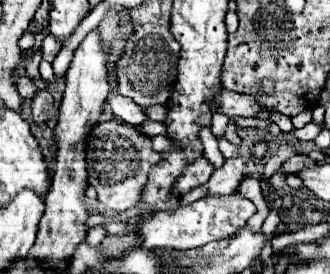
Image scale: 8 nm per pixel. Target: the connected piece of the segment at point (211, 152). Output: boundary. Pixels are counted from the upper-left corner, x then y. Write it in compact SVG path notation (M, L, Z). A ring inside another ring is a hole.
M204 126L204 128L200 130L200 142L202 142L202 146L204 146L204 158L208 158L210 164L214 164L216 168L218 168L220 164L224 164L224 156L222 156L220 150L218 150L218 142L216 142L216 138L214 138L214 134L212 134L212 130L210 130L210 126Z

